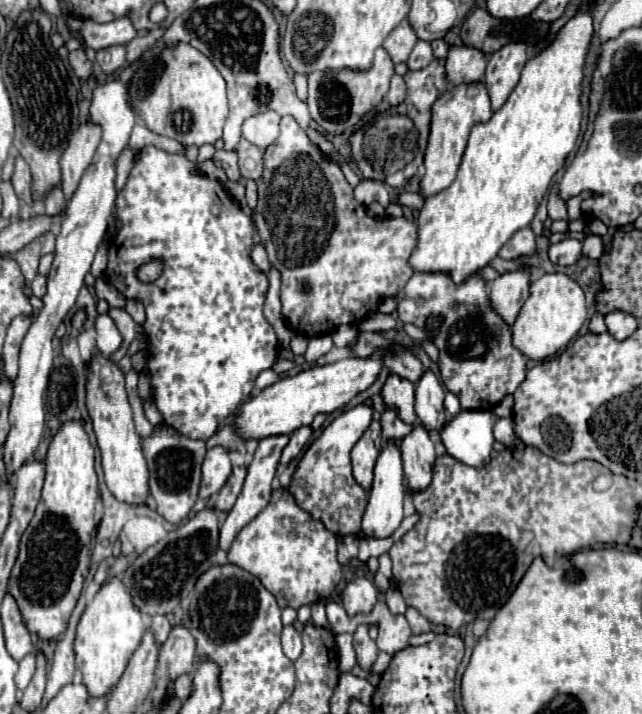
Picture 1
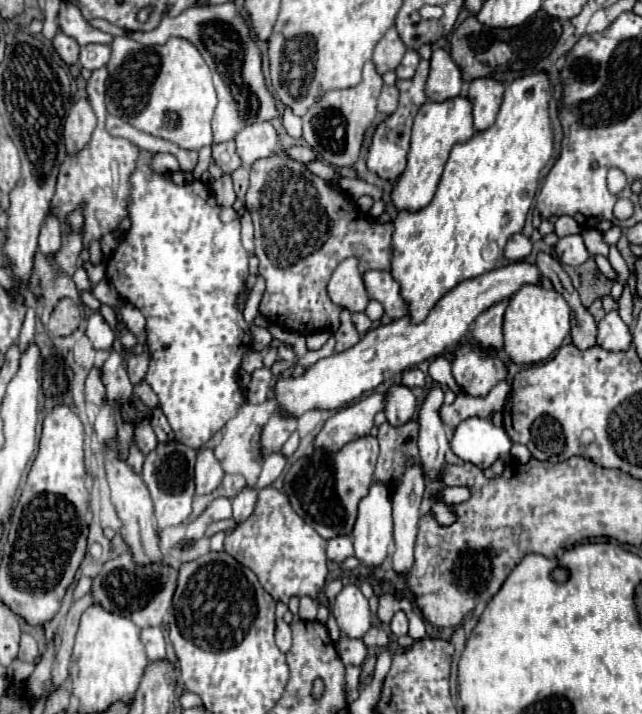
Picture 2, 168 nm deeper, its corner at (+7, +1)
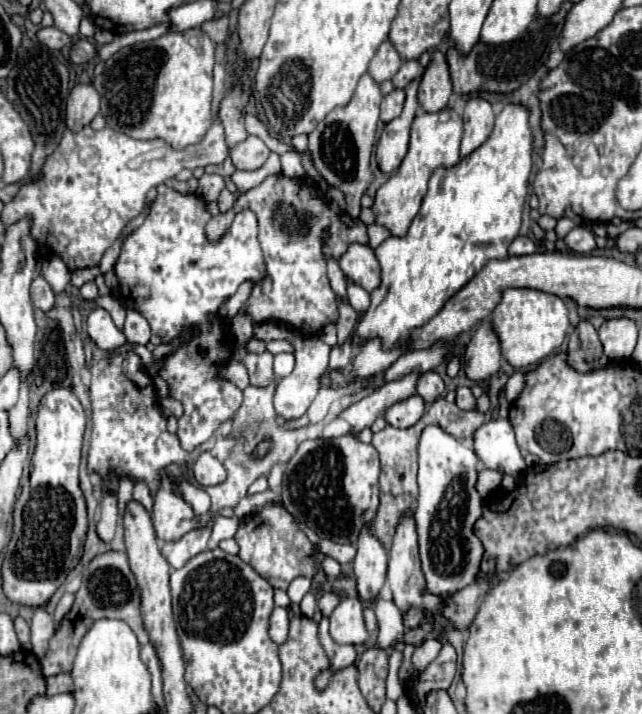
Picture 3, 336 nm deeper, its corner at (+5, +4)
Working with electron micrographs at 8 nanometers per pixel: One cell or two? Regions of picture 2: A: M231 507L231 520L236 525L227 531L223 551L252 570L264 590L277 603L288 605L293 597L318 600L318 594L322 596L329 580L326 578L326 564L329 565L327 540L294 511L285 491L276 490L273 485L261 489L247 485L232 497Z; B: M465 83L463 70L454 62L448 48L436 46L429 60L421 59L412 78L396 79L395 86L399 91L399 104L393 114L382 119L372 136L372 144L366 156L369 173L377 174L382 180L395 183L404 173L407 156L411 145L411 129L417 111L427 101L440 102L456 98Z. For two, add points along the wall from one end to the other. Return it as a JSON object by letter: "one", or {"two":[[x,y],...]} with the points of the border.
{"A":{"two":[[259,489],[255,506],[251,513],[245,520],[236,522]]},"B":{"two":[[429,60],[429,72],[424,87],[429,100]]}}

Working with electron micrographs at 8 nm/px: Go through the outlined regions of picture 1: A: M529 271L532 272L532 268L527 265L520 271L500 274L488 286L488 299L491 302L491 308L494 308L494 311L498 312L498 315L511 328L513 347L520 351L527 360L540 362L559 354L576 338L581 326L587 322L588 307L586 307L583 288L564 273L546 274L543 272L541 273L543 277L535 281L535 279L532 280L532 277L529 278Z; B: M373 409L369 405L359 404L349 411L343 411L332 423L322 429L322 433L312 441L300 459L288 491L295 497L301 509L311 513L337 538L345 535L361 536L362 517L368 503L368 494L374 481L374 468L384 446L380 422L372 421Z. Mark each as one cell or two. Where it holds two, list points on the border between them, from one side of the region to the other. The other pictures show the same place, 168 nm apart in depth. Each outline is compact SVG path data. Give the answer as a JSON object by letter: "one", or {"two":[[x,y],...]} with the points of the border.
{"A":{"two":[[531,279],[528,295],[520,306],[511,328]]},"B":{"two":[[373,421],[362,433],[349,453],[352,477],[368,492]]}}

